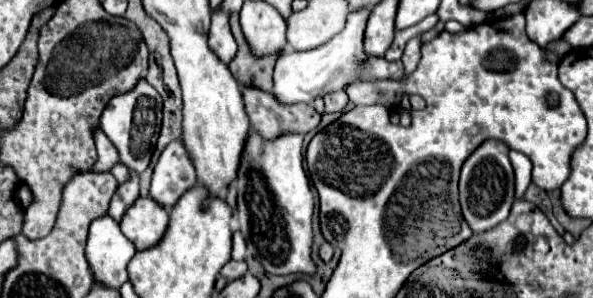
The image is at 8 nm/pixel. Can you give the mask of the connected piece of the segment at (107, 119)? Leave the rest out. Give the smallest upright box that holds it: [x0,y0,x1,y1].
[101,78,163,174]

